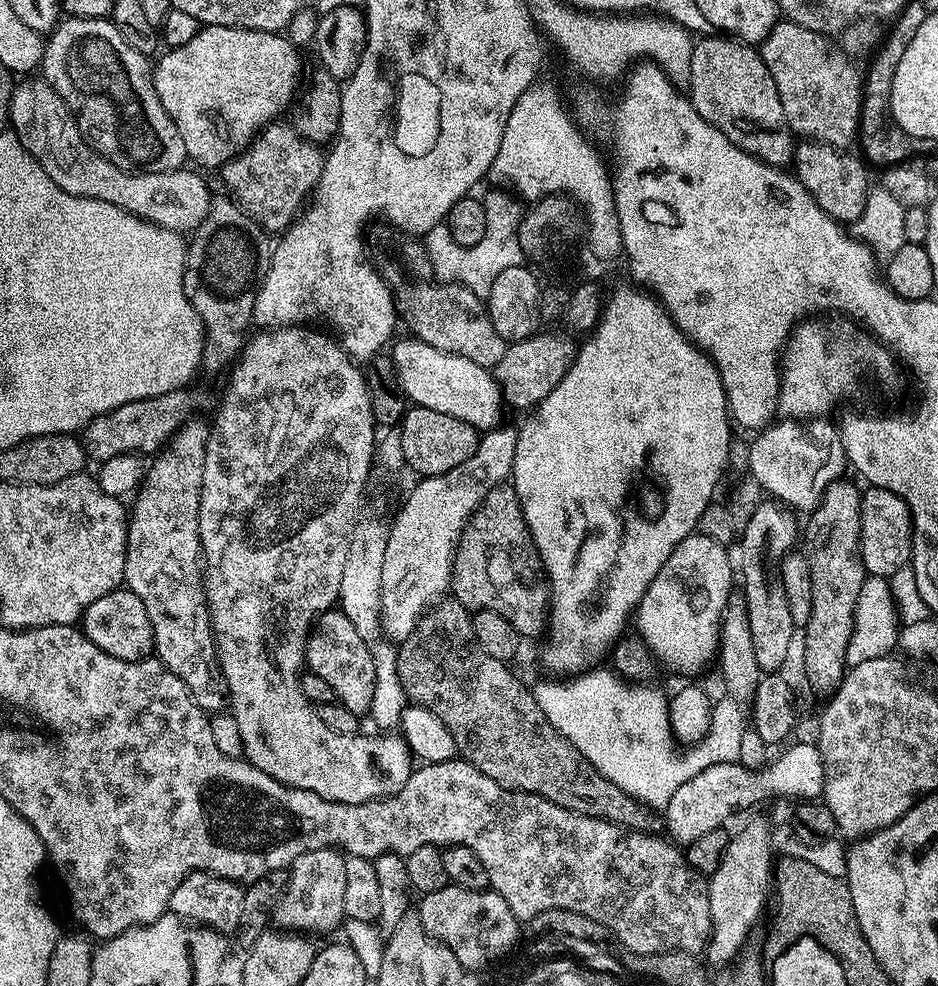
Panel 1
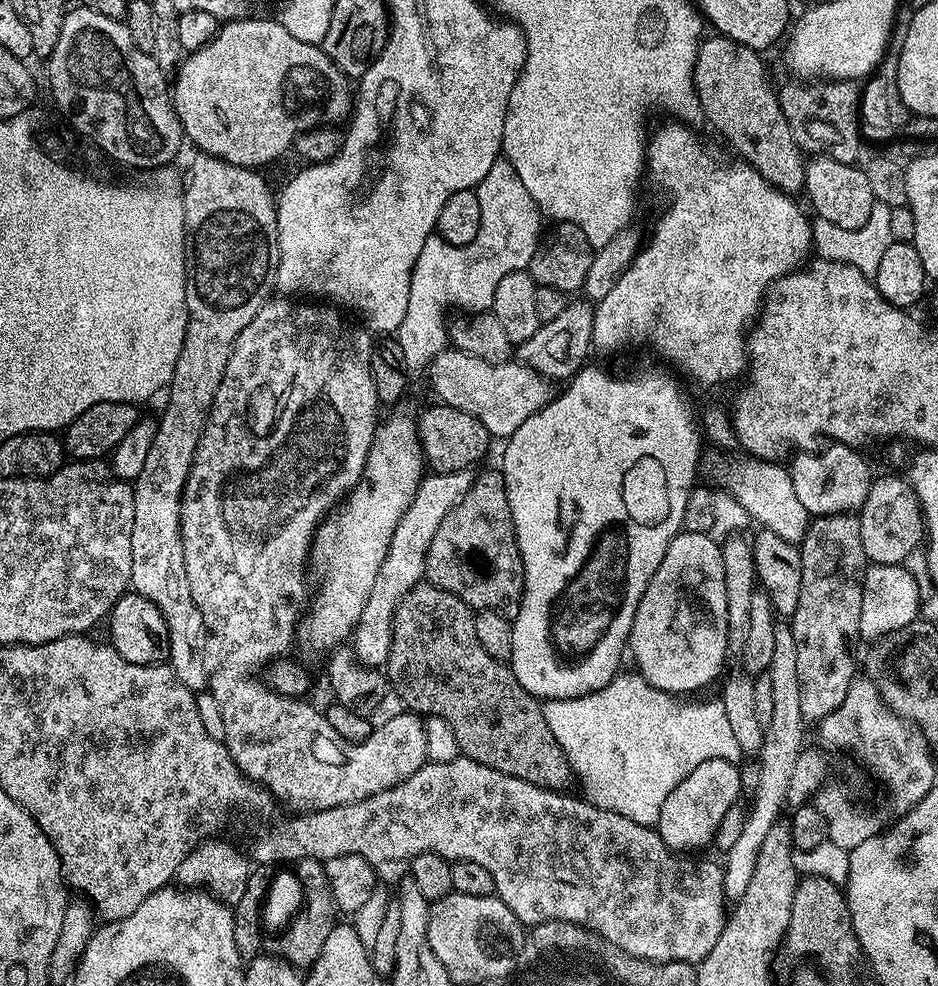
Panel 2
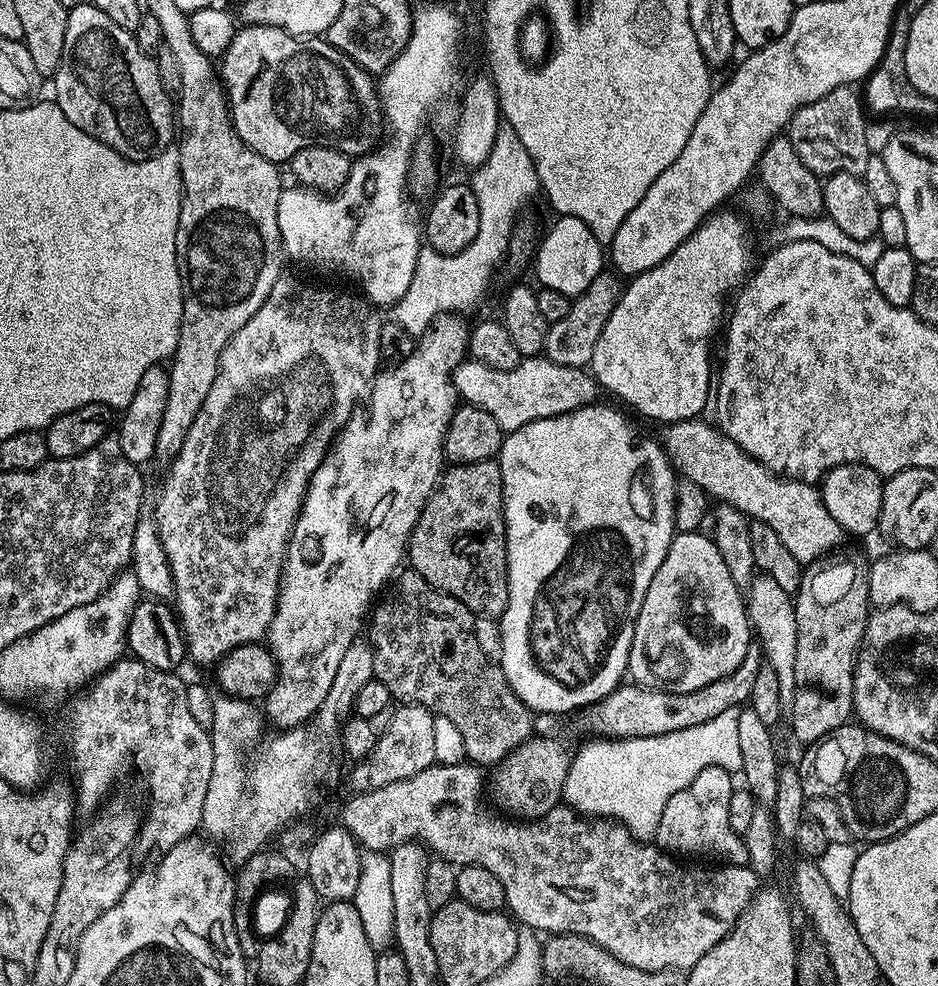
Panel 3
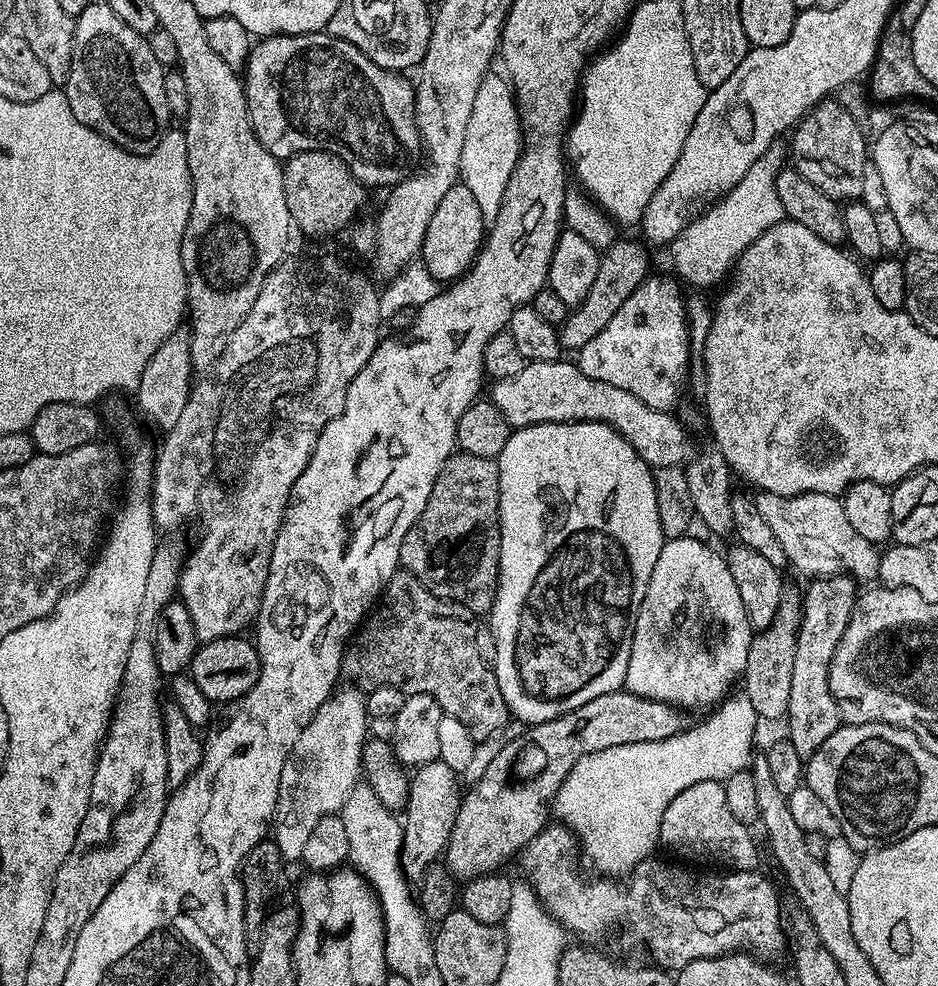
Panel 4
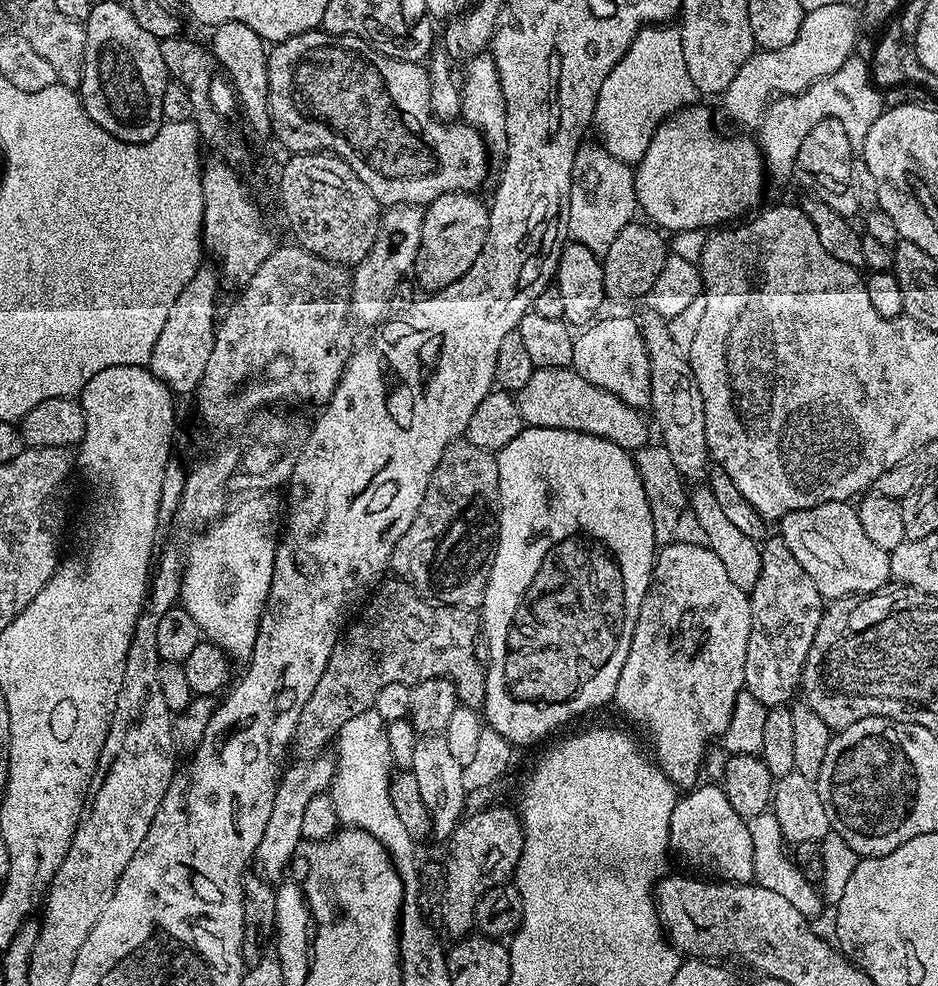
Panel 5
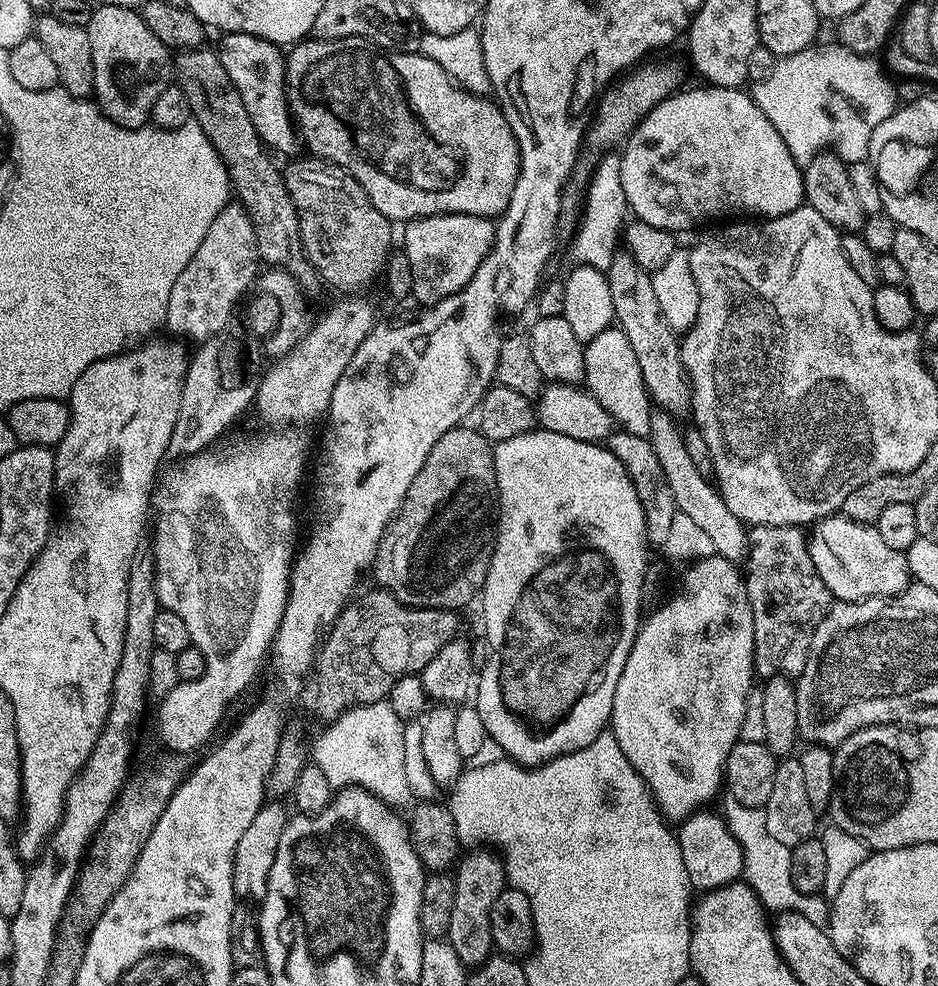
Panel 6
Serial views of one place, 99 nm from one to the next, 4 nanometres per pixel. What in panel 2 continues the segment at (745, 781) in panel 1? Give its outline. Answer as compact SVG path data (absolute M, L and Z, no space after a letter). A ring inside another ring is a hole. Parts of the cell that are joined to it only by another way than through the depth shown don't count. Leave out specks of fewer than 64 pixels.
M713 756L702 766L694 766L674 790L662 802L660 821L654 825L660 833L662 842L674 852L687 853L687 848L704 848L713 843L718 830L718 822L722 822L726 810L741 799L740 769L731 759L722 756Z

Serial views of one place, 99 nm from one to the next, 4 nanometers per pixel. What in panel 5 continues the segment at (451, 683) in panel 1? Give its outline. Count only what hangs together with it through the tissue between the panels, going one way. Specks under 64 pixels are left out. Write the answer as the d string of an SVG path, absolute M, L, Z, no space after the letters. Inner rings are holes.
M388 578L371 593L359 612L336 641L310 702L302 706L290 745L297 761L321 755L350 718L357 718L375 705L378 690L390 686L390 682L411 686L442 676L455 684L457 701L463 707L483 709L486 668L474 658L474 642L481 635L482 620L473 609L423 600L405 580Z

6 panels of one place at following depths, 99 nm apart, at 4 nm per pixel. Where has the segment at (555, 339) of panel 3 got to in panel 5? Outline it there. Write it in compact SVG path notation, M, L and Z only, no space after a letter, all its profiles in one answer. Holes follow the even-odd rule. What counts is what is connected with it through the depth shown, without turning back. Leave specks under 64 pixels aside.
M643 223L628 224L607 241L602 253L602 263L604 294L609 301L636 300L639 296L647 297L652 291L658 274L662 274L662 266L666 266L670 255L669 241L662 235L661 229L651 223Z

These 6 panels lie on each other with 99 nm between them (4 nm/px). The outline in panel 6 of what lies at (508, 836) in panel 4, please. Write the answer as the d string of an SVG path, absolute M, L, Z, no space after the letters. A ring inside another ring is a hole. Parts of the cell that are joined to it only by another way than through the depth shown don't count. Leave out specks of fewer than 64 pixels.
M472 850L472 852L467 856L467 854L461 855L459 857L458 863L454 868L454 879L456 885L454 886L454 910L450 913L450 926L448 927L447 941L450 946L454 946L454 954L458 954L458 958L466 966L479 966L488 959L489 956L493 955L494 945L492 943L492 931L490 930L490 910L494 906L494 898L498 898L498 894L502 894L506 887L506 873L504 871L504 862L500 859L499 855L492 850Z

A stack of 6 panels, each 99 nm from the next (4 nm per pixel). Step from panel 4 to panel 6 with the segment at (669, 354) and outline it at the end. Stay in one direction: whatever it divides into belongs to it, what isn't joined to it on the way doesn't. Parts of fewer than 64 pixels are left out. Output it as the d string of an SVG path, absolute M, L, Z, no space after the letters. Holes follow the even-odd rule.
M618 326L602 330L598 338L584 344L583 383L623 431L646 437L650 434L654 401L644 385L642 370L638 370L638 358L634 358L634 350L630 350L630 342Z

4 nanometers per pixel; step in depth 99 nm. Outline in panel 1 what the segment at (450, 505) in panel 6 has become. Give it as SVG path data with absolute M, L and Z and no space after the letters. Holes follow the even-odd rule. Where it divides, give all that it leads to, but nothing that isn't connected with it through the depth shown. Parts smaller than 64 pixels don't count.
M511 483L491 488L468 519L452 558L451 595L473 613L497 612L521 638L545 631L550 611L550 585L534 546L526 518Z

